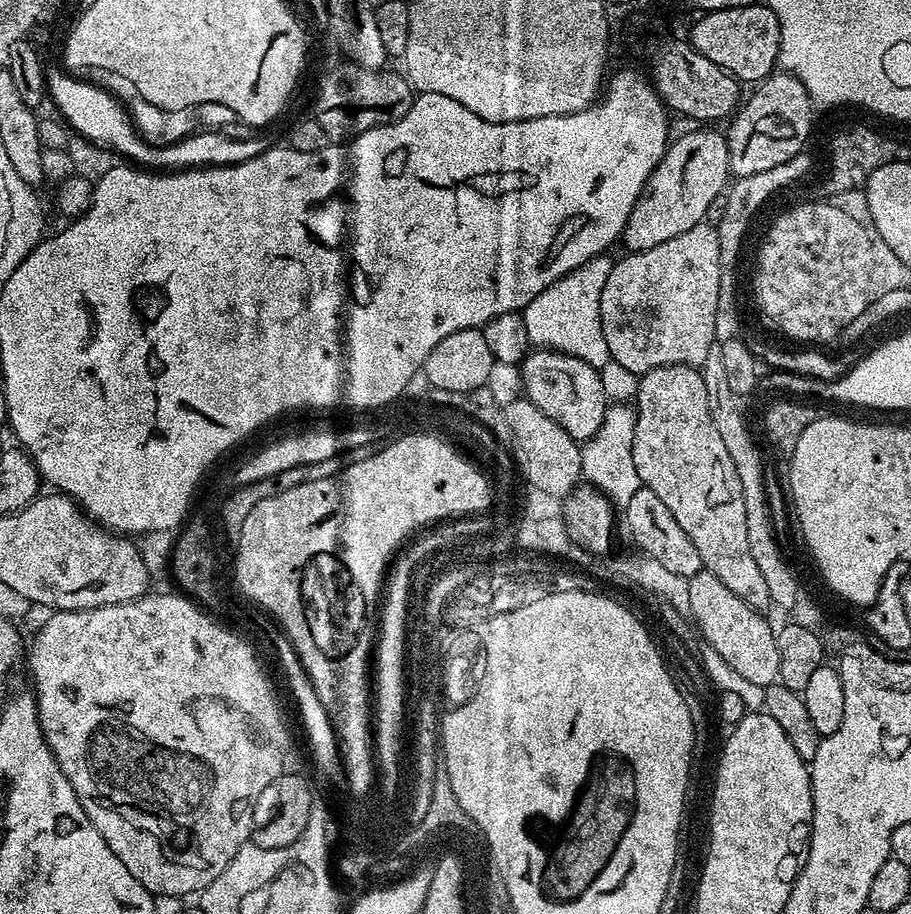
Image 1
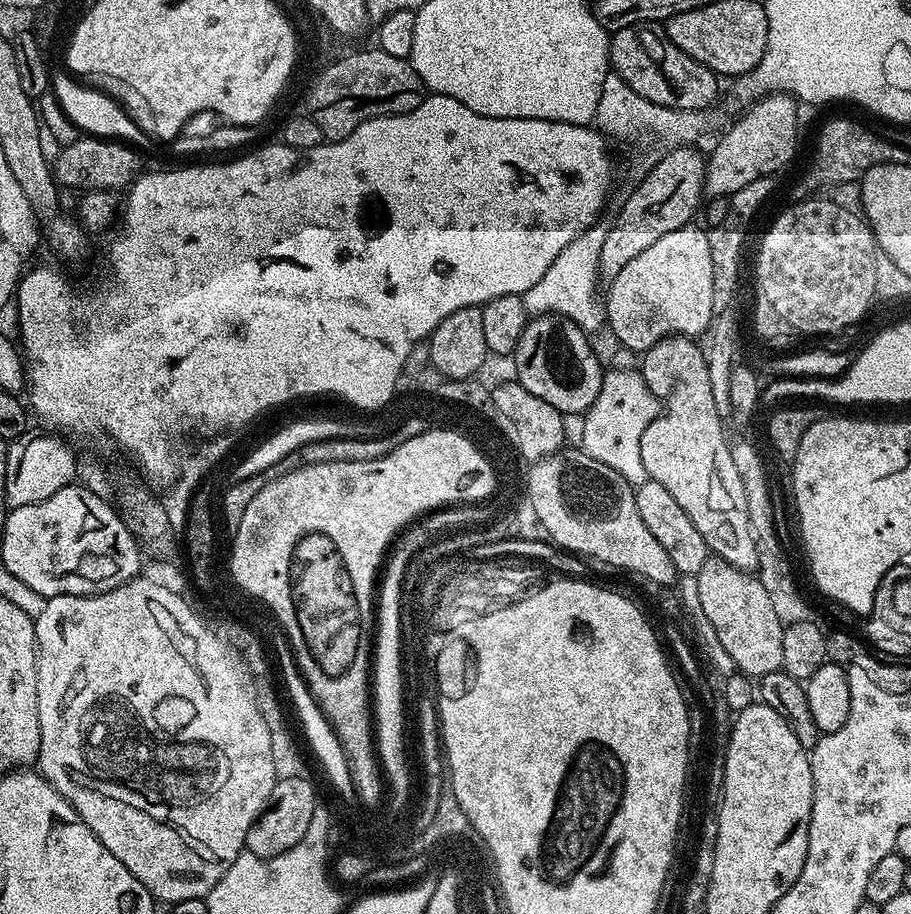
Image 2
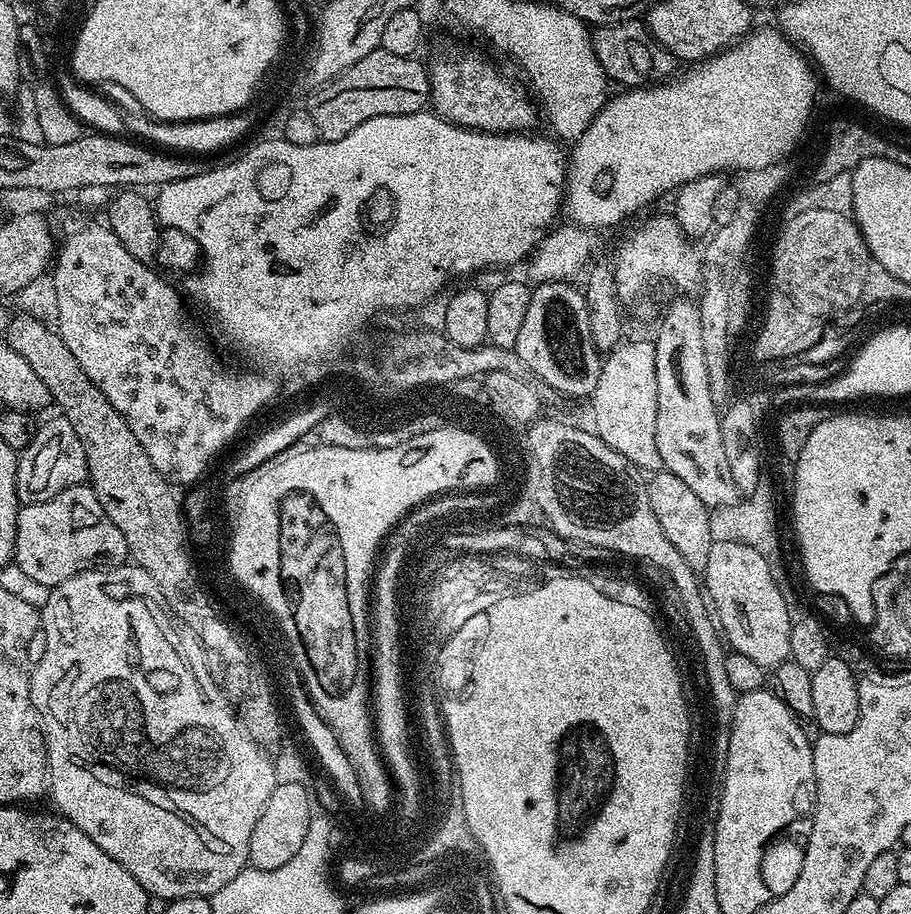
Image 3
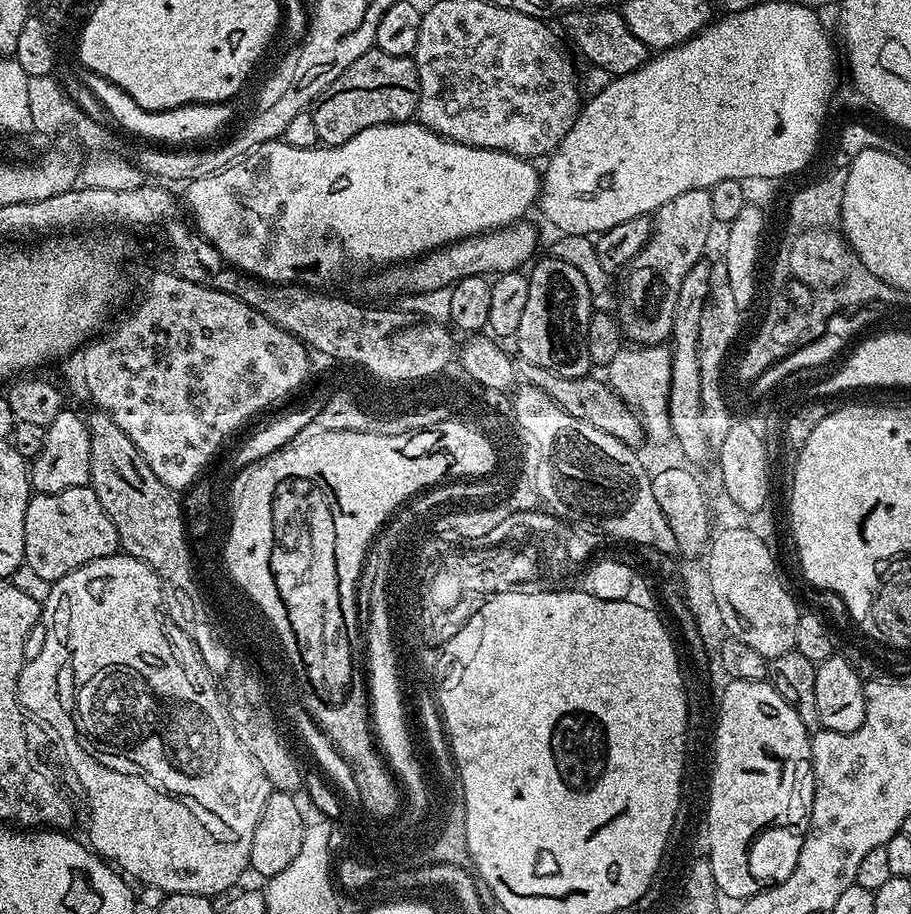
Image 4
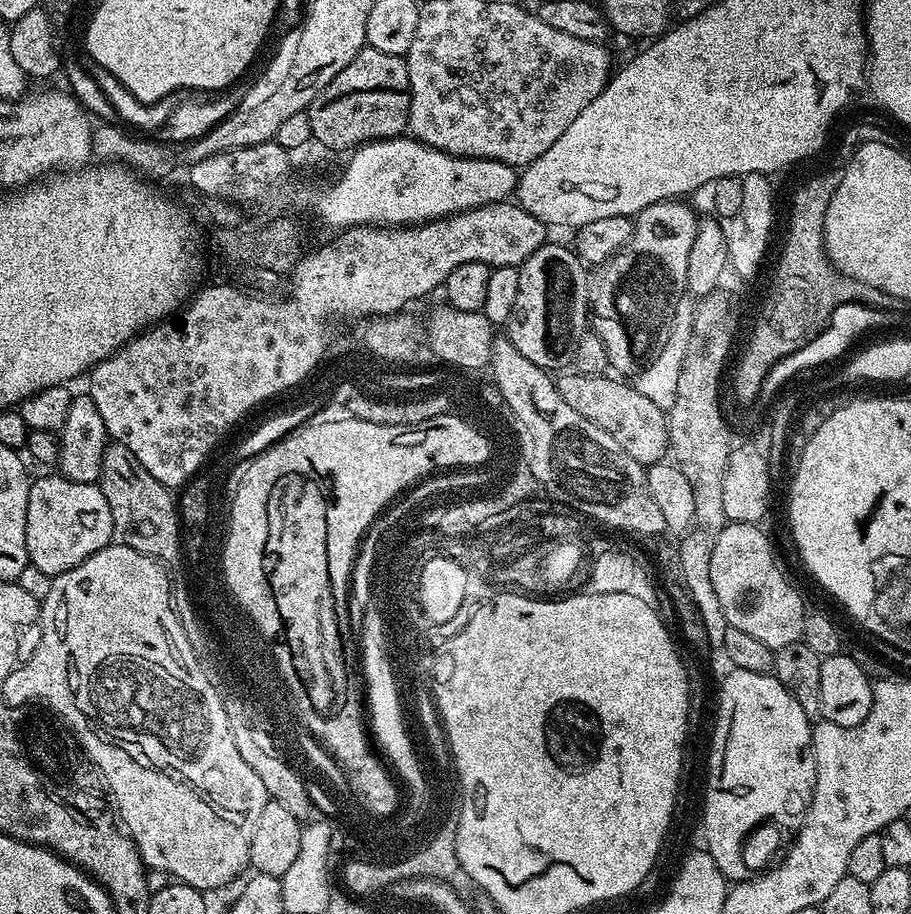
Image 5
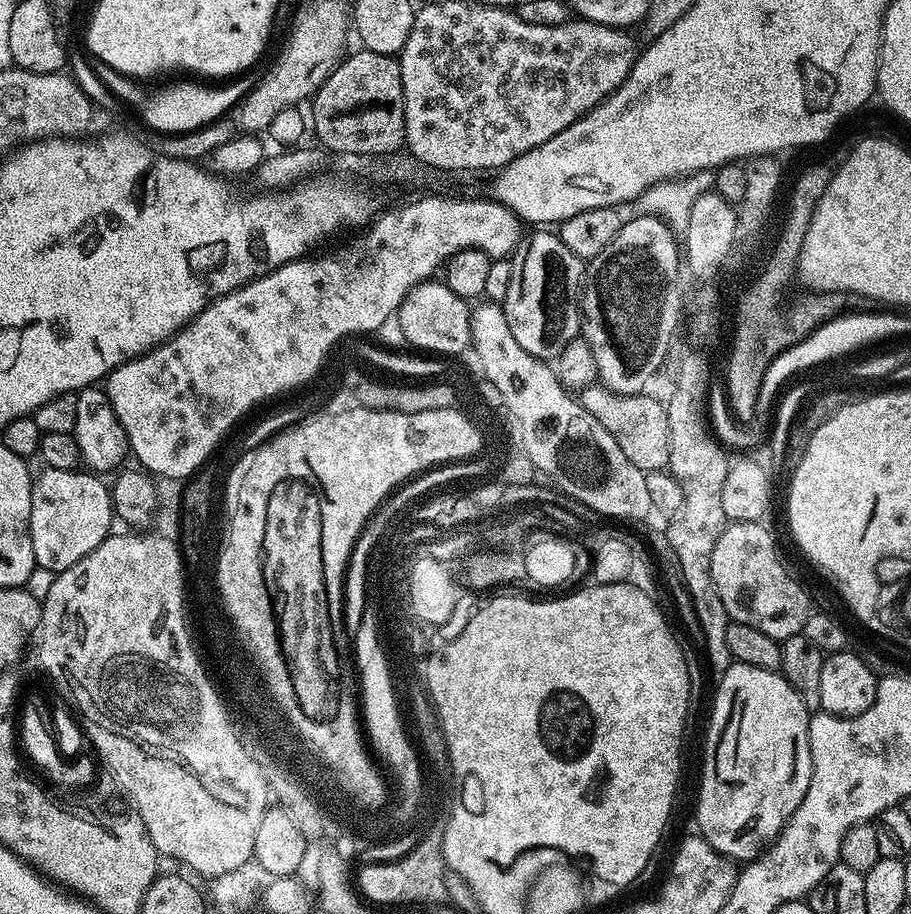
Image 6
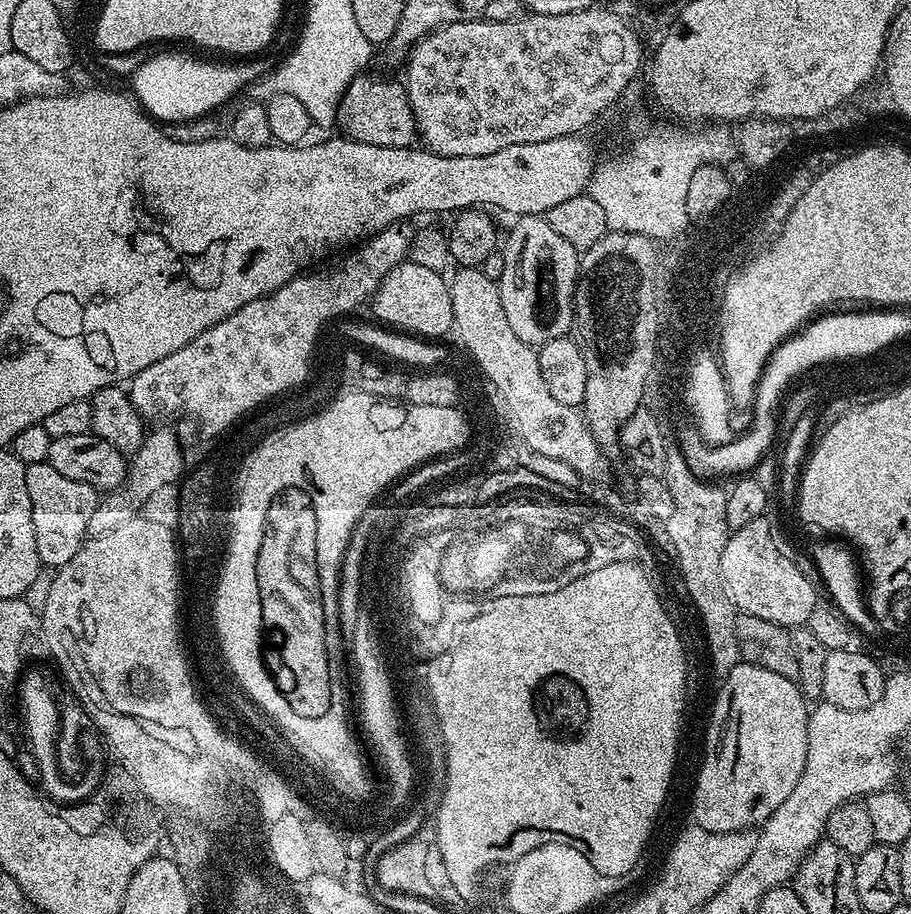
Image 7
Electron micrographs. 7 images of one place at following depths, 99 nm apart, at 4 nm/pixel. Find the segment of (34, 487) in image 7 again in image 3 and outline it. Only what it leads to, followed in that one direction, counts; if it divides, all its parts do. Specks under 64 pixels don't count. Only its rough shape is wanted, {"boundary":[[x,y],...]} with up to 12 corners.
{"boundary":[[96,491],[16,516],[14,563],[50,590],[129,559]]}

